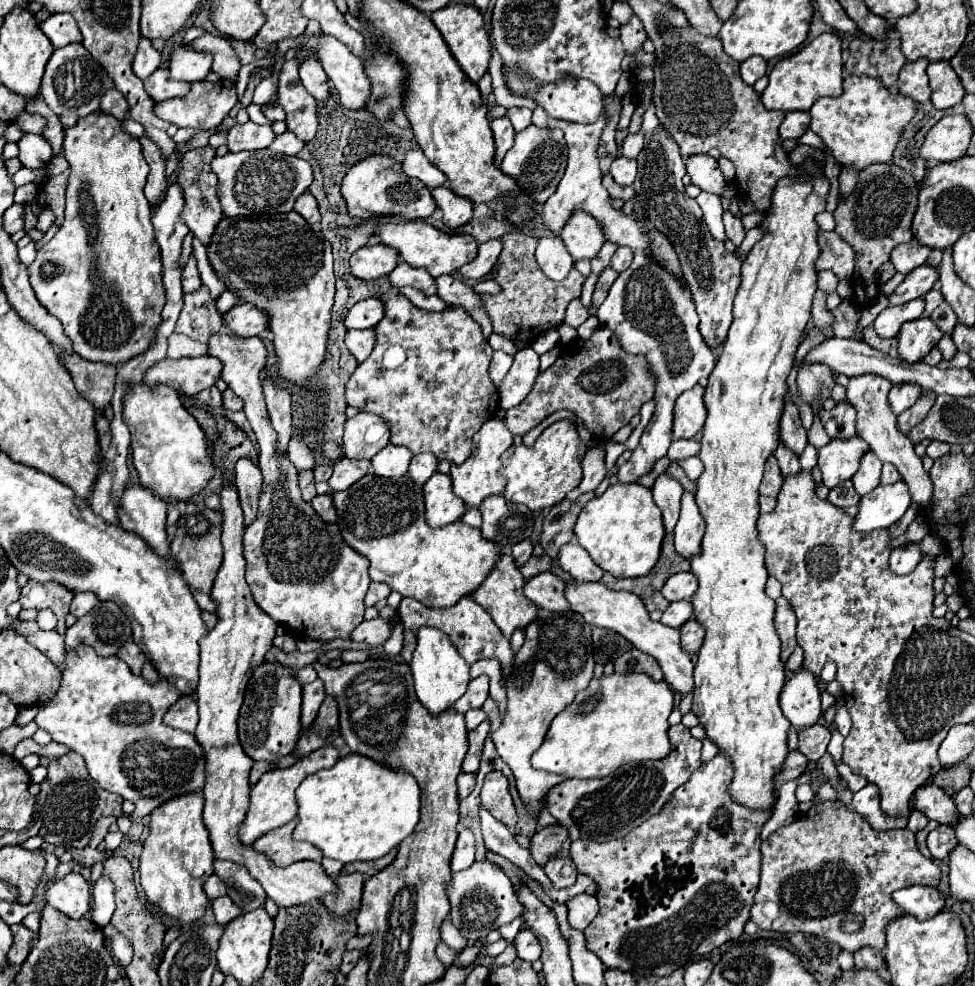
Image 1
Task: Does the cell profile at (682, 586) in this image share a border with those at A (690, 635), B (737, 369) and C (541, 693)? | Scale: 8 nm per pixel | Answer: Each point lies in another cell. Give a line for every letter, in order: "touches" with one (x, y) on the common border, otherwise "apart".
A: apart
B: touches (697, 583)
C: apart

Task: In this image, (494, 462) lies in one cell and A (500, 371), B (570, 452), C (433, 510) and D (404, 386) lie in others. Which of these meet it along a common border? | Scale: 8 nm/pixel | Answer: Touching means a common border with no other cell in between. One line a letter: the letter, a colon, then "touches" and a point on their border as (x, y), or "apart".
A: apart
B: touches (500, 469)
C: touches (455, 493)
D: touches (471, 442)

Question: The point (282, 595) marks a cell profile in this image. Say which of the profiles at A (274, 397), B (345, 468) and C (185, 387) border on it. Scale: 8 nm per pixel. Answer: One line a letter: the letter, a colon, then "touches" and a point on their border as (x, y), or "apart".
A: touches (270, 420)
B: apart
C: touches (219, 360)

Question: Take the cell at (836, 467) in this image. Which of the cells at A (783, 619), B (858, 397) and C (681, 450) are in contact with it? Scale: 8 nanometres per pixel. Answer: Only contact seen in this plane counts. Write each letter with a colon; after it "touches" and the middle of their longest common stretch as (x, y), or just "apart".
A: apart
B: touches (865, 441)
C: apart

